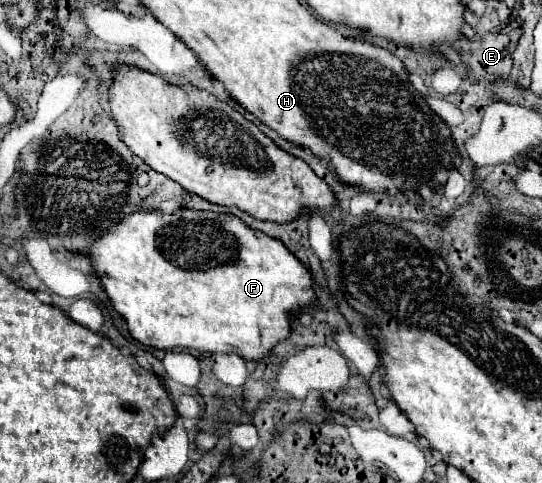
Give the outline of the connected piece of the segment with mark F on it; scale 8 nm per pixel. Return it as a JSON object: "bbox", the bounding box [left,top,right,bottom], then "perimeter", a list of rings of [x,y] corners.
{"bbox":[89,210,317,362],"perimeter":[[[181,210],[177,214],[165,214],[165,212],[135,212],[121,220],[119,224],[111,226],[109,232],[95,240],[95,244],[89,248],[89,254],[93,258],[95,270],[101,274],[101,280],[105,284],[107,296],[111,298],[113,308],[125,318],[129,332],[135,340],[139,340],[145,346],[159,348],[159,350],[173,350],[173,348],[193,348],[199,352],[209,354],[239,354],[245,360],[259,362],[263,360],[279,340],[285,340],[291,334],[291,312],[303,306],[317,306],[317,296],[313,290],[313,278],[311,272],[299,262],[277,238],[267,238],[267,234],[259,234],[257,230],[251,230],[247,224],[239,222],[233,214],[217,214],[217,212],[199,212],[199,210]]]}

